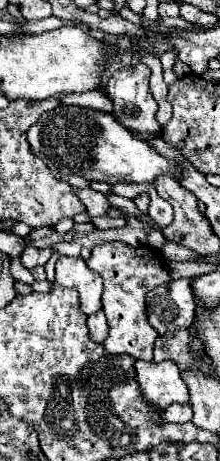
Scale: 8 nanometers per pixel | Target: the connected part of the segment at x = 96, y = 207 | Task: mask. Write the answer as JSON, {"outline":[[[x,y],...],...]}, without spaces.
{"outline":[[[90,187],[80,189],[80,201],[86,205],[86,211],[88,211],[88,215],[92,215],[92,217],[96,217],[96,215],[106,215],[106,211],[110,209],[108,199],[106,199],[102,193],[96,193],[96,191],[90,189]]]}

